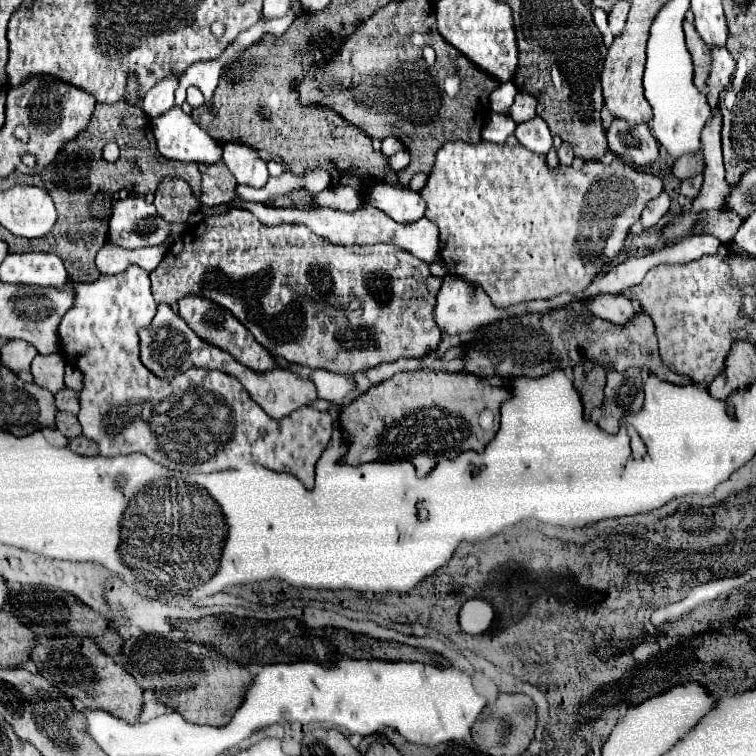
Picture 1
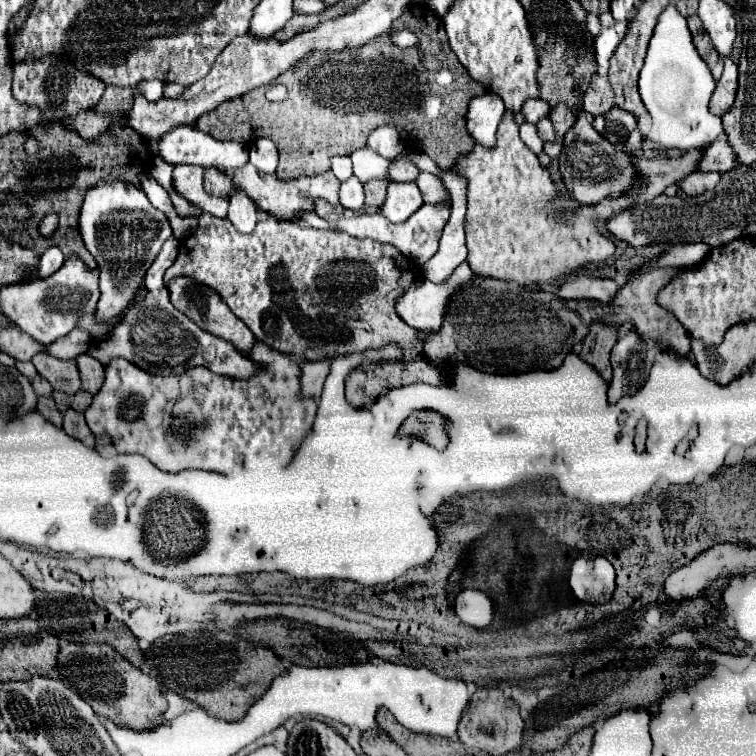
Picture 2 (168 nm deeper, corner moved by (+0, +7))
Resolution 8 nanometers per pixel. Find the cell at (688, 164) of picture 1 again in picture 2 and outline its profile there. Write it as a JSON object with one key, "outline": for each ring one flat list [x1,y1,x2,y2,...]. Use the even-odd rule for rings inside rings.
{"outline":[[725,136,713,140,711,144,705,146,705,156,701,156,701,164,699,170,715,170,715,172,727,172,731,168,735,168,735,152,731,150,731,146,727,144]]}

